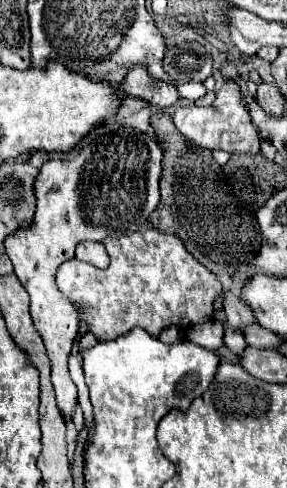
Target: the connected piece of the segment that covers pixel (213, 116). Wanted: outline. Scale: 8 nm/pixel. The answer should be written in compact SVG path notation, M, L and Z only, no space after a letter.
M225 82L217 90L217 98L211 106L201 108L201 106L181 106L173 114L173 122L177 130L193 140L197 146L207 148L207 150L225 150L225 152L237 152L237 154L259 154L259 134L255 132L255 126L249 122L249 112L245 106L241 106L239 90L231 84Z

